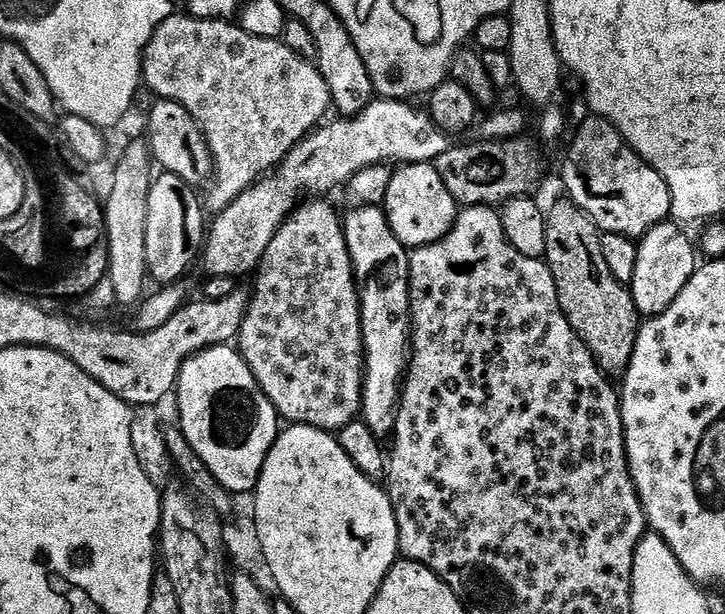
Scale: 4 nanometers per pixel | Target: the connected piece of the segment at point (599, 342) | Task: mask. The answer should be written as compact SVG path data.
M561 198L546 215L546 254L544 260L558 286L558 302L578 334L590 349L596 365L609 378L623 377L628 371L642 317L634 306L631 291L606 266L602 258L601 233L588 215L573 200Z

